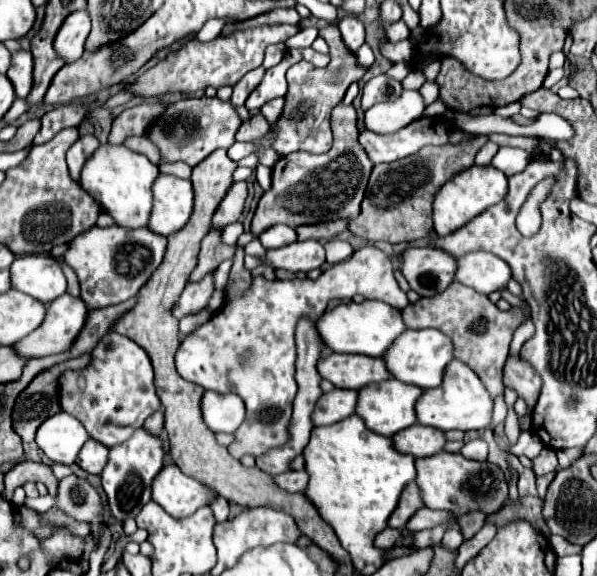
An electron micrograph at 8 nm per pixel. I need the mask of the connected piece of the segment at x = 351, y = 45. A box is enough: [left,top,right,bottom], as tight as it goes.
[341,16,365,52]

